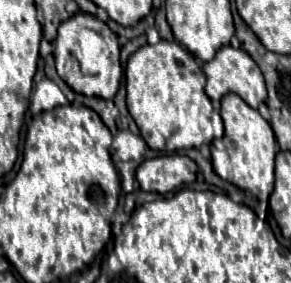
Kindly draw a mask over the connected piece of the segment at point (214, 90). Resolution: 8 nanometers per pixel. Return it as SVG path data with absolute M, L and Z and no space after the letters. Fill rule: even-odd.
M224 46L214 60L204 64L204 74L208 78L206 82L206 94L212 100L220 100L224 94L234 92L238 94L248 106L258 108L264 100L266 100L266 84L264 84L264 76L258 68L258 64L242 50L242 48L232 48L232 46Z

